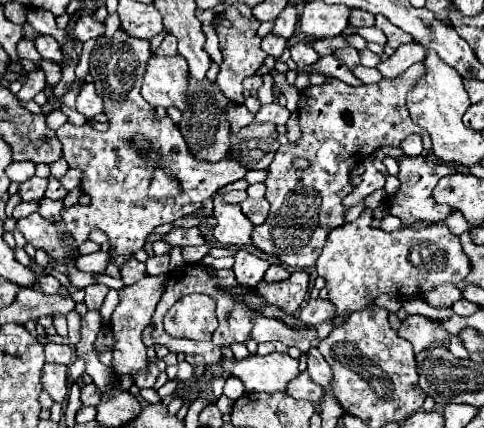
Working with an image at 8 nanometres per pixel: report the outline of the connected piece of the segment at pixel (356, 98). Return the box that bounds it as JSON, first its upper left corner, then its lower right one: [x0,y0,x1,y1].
[253,65,431,267]

